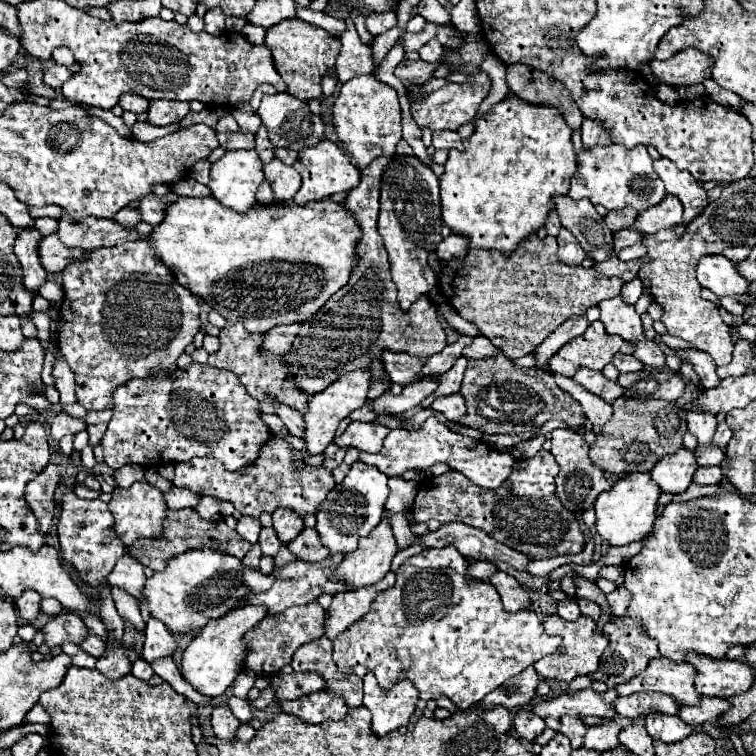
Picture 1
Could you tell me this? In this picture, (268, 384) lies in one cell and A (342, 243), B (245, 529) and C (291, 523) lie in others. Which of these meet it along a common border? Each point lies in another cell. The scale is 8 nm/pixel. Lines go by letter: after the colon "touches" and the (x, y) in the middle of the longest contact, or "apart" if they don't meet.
A: touches (244, 327)
B: apart
C: apart

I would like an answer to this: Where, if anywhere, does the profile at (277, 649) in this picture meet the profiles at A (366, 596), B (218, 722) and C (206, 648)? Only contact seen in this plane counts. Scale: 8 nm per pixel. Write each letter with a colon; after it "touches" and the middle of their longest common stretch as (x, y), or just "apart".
A: touches (324, 622)
B: apart
C: touches (247, 643)

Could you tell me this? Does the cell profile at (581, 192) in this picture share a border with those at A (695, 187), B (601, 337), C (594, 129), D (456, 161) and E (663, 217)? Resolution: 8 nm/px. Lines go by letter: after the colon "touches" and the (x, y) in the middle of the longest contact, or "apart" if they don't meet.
A: touches (659, 177)
B: apart
C: touches (598, 145)
D: touches (578, 165)
E: touches (655, 205)

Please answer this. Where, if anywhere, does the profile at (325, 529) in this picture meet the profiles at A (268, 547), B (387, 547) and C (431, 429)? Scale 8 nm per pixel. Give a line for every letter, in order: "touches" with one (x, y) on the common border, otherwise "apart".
A: apart
B: touches (367, 535)
C: touches (375, 467)

